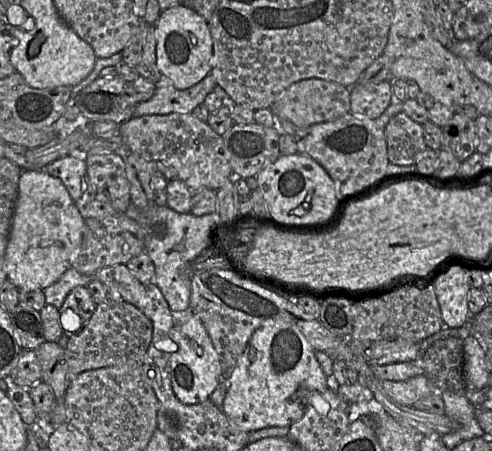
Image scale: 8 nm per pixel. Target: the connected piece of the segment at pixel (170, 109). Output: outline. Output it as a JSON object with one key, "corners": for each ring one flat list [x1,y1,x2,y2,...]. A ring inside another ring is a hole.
{"corners":[[209,73,194,86,178,90,161,74,154,95,149,100,136,105,134,117,171,113,190,114,196,106,203,104,205,97,213,92,216,85,214,77]]}

